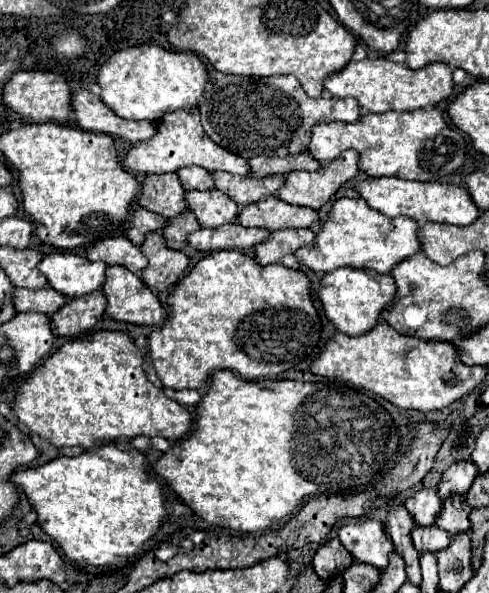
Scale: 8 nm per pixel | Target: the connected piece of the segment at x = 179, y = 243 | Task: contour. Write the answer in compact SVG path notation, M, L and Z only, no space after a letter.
M184 211L176 219L170 219L170 225L164 229L164 237L170 249L184 249L188 245L188 235L200 229L196 215L192 211Z

